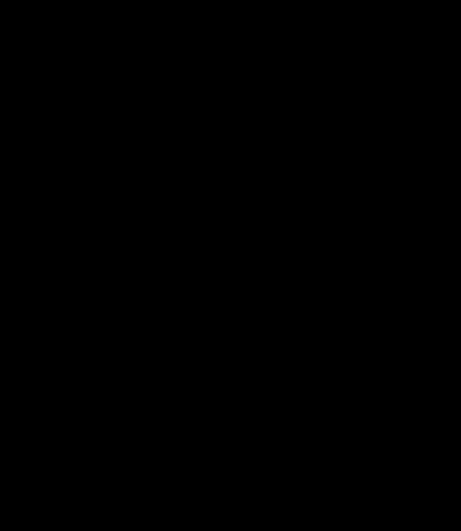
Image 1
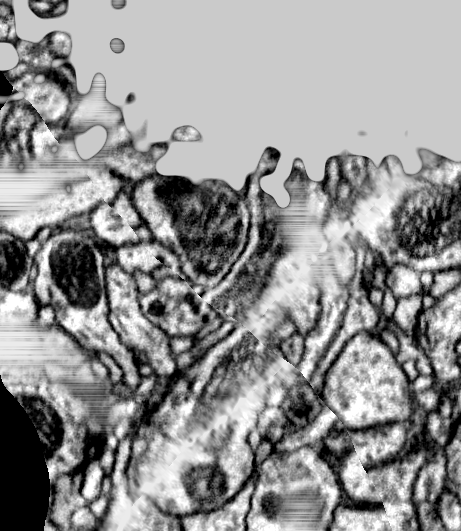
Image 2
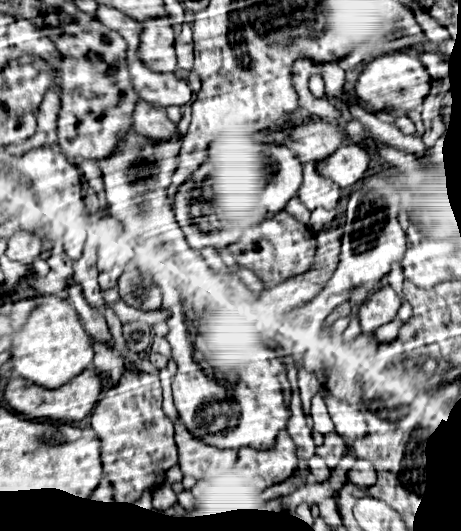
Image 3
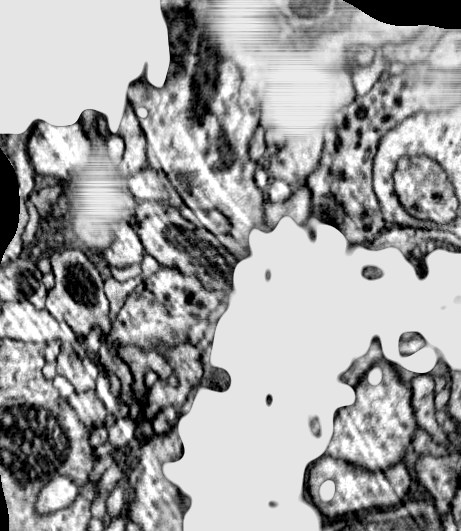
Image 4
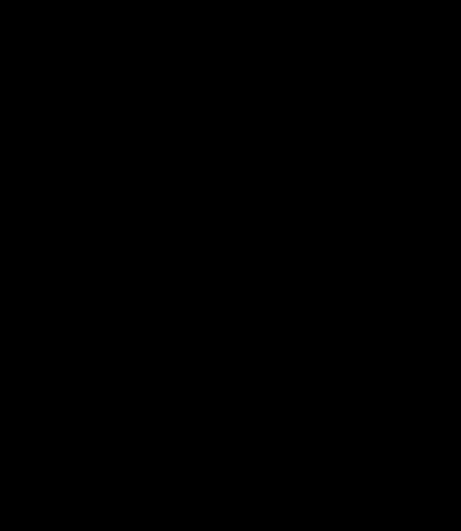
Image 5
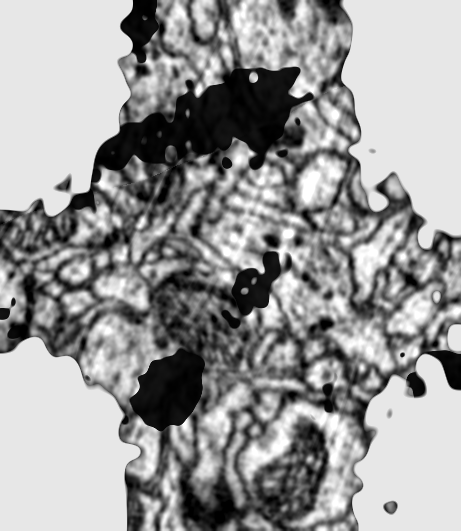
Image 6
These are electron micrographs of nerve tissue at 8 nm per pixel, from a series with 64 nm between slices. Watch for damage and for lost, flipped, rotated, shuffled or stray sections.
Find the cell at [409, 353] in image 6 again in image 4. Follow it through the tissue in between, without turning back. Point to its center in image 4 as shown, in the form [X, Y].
[83, 375]

